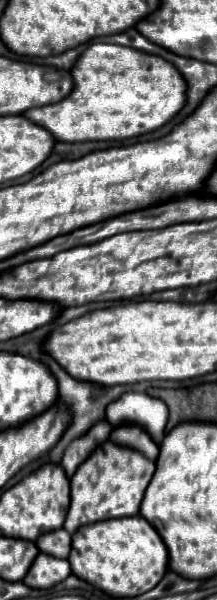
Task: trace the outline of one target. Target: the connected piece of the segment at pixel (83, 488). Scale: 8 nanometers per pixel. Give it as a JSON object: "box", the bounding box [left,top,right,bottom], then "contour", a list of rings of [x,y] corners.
{"box":[63,440,155,534],"contour":[[[111,440],[103,442],[77,468],[75,476],[71,478],[71,508],[63,528],[67,528],[67,532],[73,534],[79,526],[85,524],[139,514],[139,504],[143,500],[147,484],[151,482],[153,472],[155,462],[145,458],[141,452],[113,444]]]}

